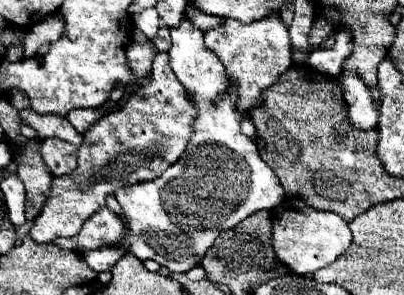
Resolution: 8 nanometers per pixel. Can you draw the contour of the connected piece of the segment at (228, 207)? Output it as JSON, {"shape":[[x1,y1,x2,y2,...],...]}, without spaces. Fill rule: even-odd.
{"shape":[[183,19,177,29,171,29,171,43,173,45,168,51,169,61,173,65,173,72,177,75,179,83,183,83,187,97,193,101,197,109,197,117,193,121,193,129,197,129,197,133,191,135,187,149,179,157,179,161,175,161,159,179,129,185,115,193,117,201,123,207,123,219,125,219,125,227,129,235,125,243,119,247,107,247,107,249,85,253,85,261,89,263,89,267,95,273,111,271,111,267,123,253,133,253,141,261,153,259,159,265,167,267,171,273,185,273,201,263,205,251,213,245,213,241,217,239,221,231,235,227,245,217,261,209,271,211,273,207,281,205,281,201,285,199,285,193,283,193,283,187,277,175,261,159,255,141,243,135,243,131,239,129,241,115,235,107,237,105,237,87,229,79,219,57,205,45,203,33,197,31,187,19]]}

